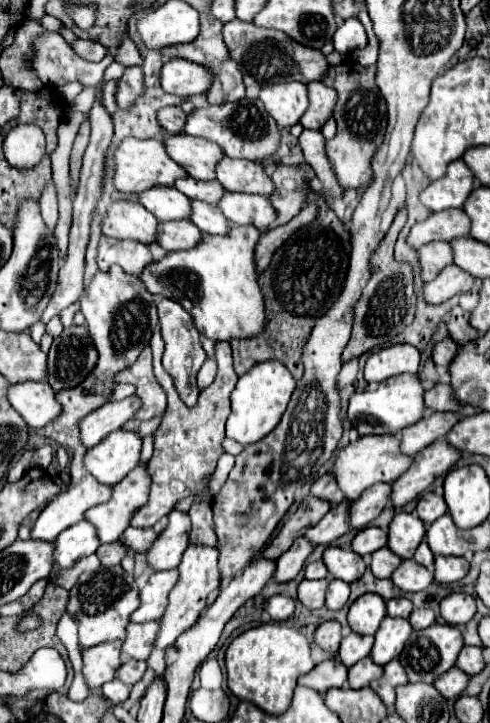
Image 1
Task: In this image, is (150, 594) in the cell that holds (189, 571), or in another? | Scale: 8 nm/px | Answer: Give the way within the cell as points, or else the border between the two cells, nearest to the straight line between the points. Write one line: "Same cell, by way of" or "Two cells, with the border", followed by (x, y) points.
Two cells, with the border (159, 620), (168, 607), (170, 592), (180, 579), (178, 569)

